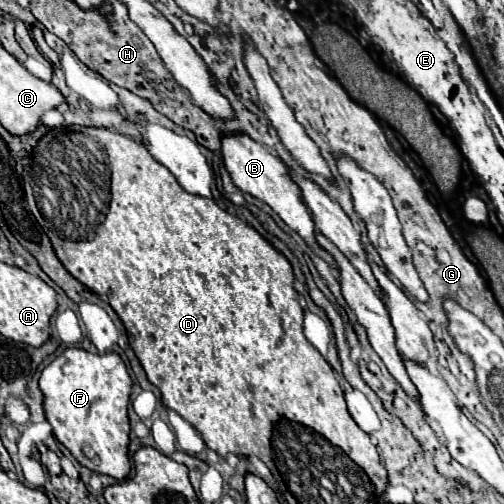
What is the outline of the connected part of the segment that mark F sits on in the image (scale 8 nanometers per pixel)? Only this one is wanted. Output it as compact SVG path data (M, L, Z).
M66 348L58 358L54 358L40 374L38 386L44 396L44 414L46 420L54 428L54 436L60 444L64 444L70 454L86 468L98 474L112 476L116 480L122 480L130 472L130 458L128 458L128 434L130 434L130 422L128 422L128 402L130 402L130 390L132 380L126 370L124 360L116 352L108 354L90 354L84 348Z

